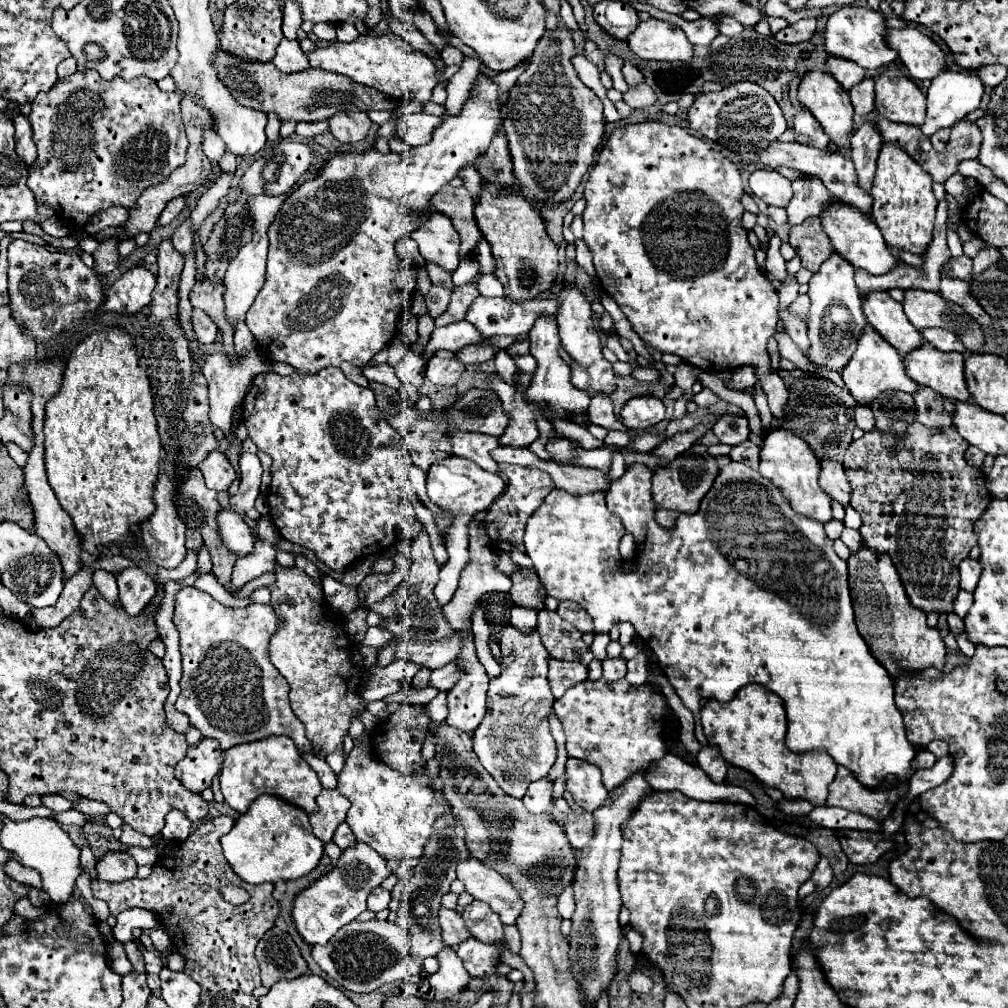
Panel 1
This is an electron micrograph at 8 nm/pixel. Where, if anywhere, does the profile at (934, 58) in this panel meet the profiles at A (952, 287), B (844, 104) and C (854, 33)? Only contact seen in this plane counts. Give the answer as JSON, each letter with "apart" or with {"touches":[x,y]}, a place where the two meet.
{"A":"apart","B":"apart","C":{"touches":[889,45]}}

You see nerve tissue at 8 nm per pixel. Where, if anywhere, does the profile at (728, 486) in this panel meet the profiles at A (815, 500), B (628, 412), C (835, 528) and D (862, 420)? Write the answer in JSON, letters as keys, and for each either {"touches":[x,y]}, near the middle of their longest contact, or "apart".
{"A":{"touches":[772,481]},"B":"apart","C":{"touches":[826,533]},"D":"apart"}

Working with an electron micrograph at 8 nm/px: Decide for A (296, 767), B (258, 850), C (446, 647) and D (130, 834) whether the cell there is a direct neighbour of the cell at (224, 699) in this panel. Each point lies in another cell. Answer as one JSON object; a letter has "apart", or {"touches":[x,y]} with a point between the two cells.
{"A":{"touches":[265,737]},"B":"apart","C":"apart","D":"apart"}

